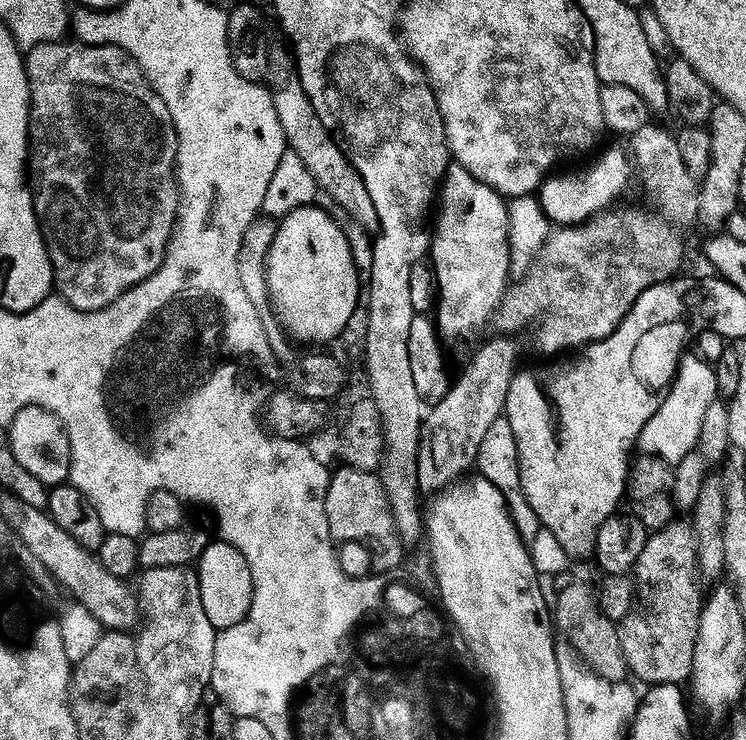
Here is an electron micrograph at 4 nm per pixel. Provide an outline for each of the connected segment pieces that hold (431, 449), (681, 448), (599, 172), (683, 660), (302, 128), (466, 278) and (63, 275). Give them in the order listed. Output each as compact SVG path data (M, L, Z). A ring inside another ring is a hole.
M493 335L493 340L488 340L468 361L460 373L455 373L448 393L431 405L423 413L420 421L420 437L418 438L418 486L421 493L435 494L465 475L467 468L471 469L478 458L478 446L482 446L482 437L490 425L498 417L504 415L506 406L506 390L510 386L512 377L517 371L516 350L507 335Z
M696 354L681 356L680 363L676 366L676 377L672 379L659 410L649 418L646 426L642 426L639 451L646 456L661 456L667 464L673 466L682 462L682 458L695 449L706 406L717 399L717 396L713 365Z
M608 148L585 172L564 172L561 176L549 175L538 189L538 199L542 210L553 225L580 224L589 216L613 207L623 194L628 178L632 178L634 168L627 153L620 148Z
M674 518L665 528L655 529L649 535L646 546L642 546L642 554L638 554L638 562L634 569L634 579L637 585L642 586L642 594L637 595L636 601L633 602L632 608L626 614L626 618L619 621L620 641L622 642L622 654L628 663L629 673L640 680L645 680L645 685L653 684L678 684L683 685L692 675L692 663L694 662L694 642L698 638L698 622L700 621L700 609L702 607L702 592L700 596L700 586L702 579L699 570L699 564L696 561L696 542L695 534L692 532L691 523L687 519Z
M287 47L284 48L272 48L266 84L272 93L278 122L282 122L285 145L291 152L298 154L323 195L328 195L332 204L342 206L342 210L346 210L346 214L350 214L350 218L354 218L354 222L358 222L363 228L375 229L374 202L370 202L370 194L366 194L366 186L358 170L348 160L345 149L337 143L329 128L322 126L318 114L314 112L314 106L310 106L310 98L306 98L306 90L302 90L293 53Z
M449 163L438 189L430 263L436 275L434 323L445 341L472 336L493 315L509 283L508 205L461 164Z
M63 39L51 40L45 44L39 44L33 48L27 49L24 56L24 73L28 79L28 162L26 165L27 175L30 177L30 187L32 190L32 209L36 215L36 221L40 227L40 237L44 239L44 245L48 251L48 256L52 259L52 283L55 291L70 306L74 306L79 312L93 312L94 310L102 310L106 306L110 306L110 302L114 302L114 298L121 296L126 290L130 290L138 282L142 282L146 278L150 278L150 274L154 274L154 270L158 270L158 266L164 261L164 256L168 252L168 243L172 237L172 230L176 226L176 215L180 209L180 188L176 184L176 127L170 118L170 110L166 110L166 102L162 102L159 94L152 89L150 82L146 78L146 74L138 66L138 62L130 54L126 54L126 50L122 50L113 44L82 44L79 42L71 42L72 44L64 44Z

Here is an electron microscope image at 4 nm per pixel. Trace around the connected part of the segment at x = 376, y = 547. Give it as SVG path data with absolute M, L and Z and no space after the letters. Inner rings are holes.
M340 466L328 477L328 489L324 499L328 533L333 541L352 542L364 548L366 560L379 569L391 568L406 559L406 546L394 526L394 514L390 514L390 502L376 472Z

